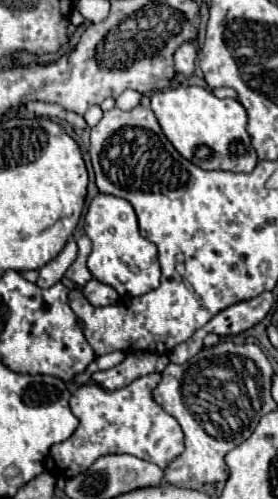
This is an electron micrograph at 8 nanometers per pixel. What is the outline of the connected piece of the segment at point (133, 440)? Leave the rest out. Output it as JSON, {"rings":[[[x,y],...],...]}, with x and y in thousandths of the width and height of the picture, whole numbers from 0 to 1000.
{"rings":[[[529,752],[486,760],[471,772],[421,784],[371,784],[356,772],[291,772],[255,796],[255,824],[284,840],[270,868],[183,896],[162,940],[205,956],[270,956],[291,944],[320,940],[327,928],[371,912],[478,912],[543,928],[565,928],[579,940],[601,936],[658,904],[658,864],[629,836],[594,828],[543,796],[543,780],[572,768],[572,752]]]}

